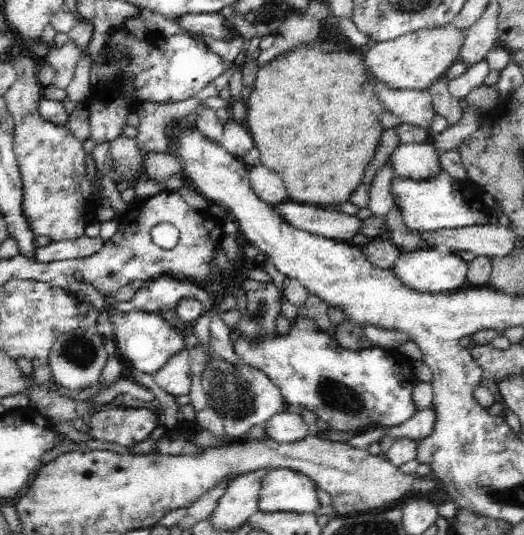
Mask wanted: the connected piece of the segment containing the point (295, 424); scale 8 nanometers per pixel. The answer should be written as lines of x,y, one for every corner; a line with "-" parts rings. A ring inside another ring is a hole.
291,410
275,414
262,427
266,430
266,437
278,443
300,441
308,436
309,430
313,430
296,411

